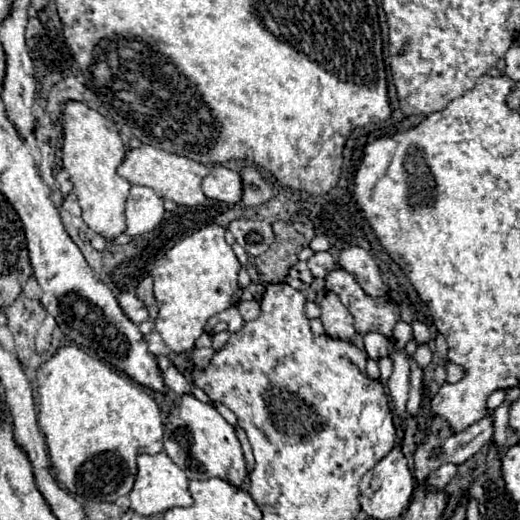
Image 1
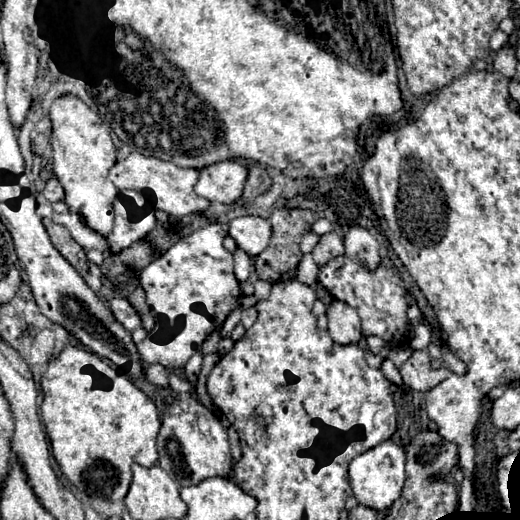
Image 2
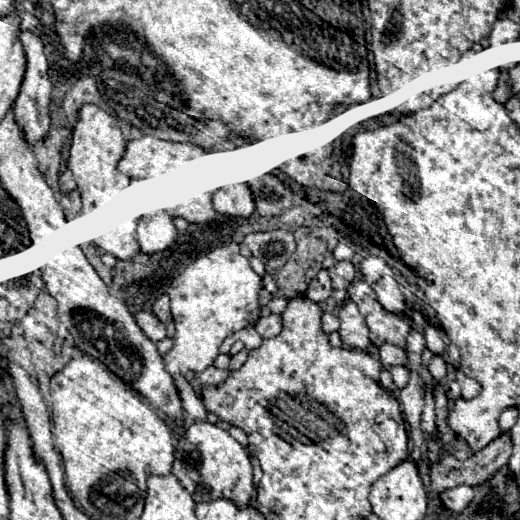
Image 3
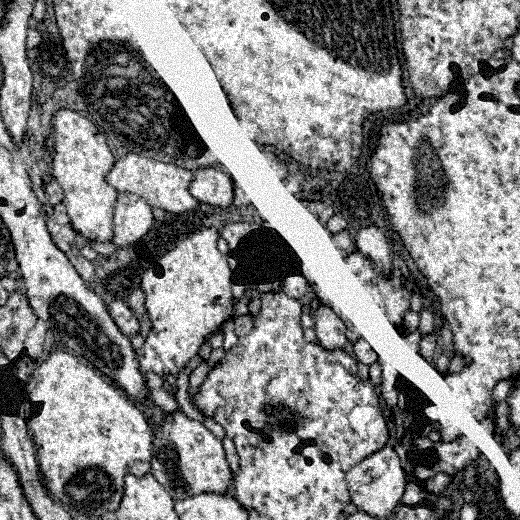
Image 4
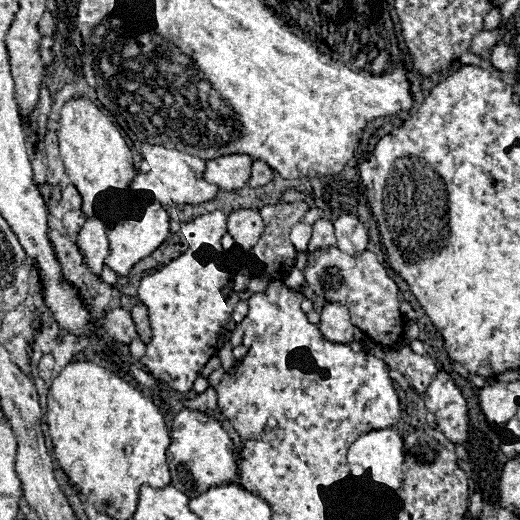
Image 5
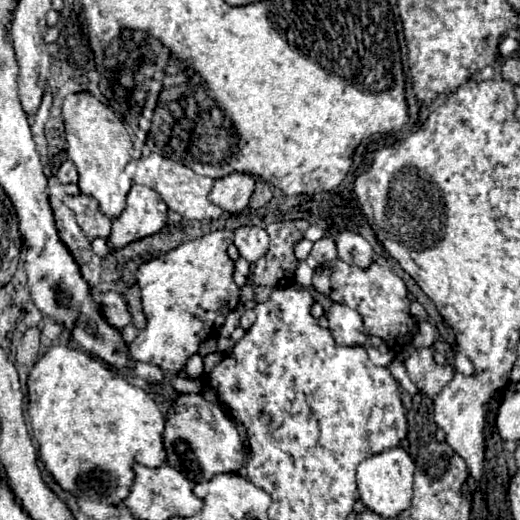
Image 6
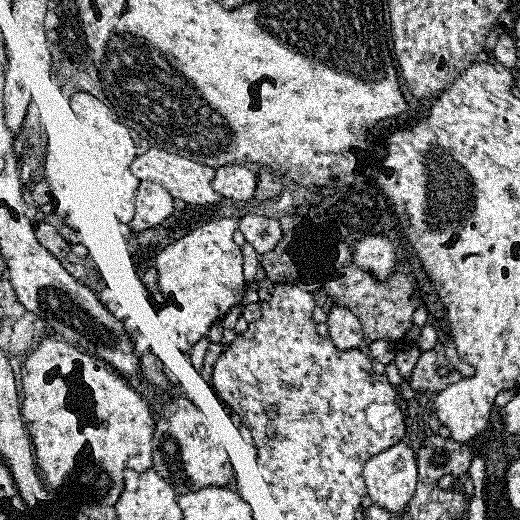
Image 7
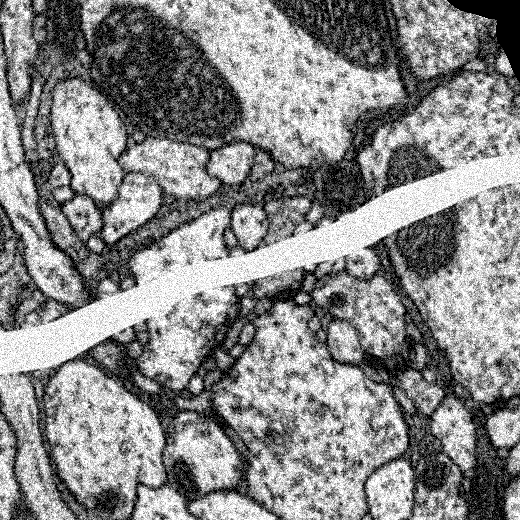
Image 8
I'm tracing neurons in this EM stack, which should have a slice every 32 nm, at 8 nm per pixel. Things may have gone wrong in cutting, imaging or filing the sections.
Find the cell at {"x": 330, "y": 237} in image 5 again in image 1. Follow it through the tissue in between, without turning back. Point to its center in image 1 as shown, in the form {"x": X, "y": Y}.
{"x": 323, "y": 264}

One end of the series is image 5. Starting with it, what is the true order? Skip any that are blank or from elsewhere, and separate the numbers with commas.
5, 8, 6, 2, 7, 4, 1, 3

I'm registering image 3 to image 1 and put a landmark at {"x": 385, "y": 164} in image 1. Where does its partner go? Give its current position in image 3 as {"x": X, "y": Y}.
{"x": 378, "y": 158}

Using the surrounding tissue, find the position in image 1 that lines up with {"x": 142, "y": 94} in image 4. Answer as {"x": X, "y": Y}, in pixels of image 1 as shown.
{"x": 162, "y": 88}

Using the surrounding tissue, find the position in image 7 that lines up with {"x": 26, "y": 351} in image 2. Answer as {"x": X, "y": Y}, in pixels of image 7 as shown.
{"x": 5, "y": 343}

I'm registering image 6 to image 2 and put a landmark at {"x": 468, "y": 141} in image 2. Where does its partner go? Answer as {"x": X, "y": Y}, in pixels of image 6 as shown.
{"x": 468, "y": 144}

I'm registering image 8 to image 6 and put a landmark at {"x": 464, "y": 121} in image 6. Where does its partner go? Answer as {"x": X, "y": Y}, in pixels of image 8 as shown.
{"x": 461, "y": 106}

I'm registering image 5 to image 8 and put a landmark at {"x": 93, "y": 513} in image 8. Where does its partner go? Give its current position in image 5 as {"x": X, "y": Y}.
{"x": 94, "y": 510}

